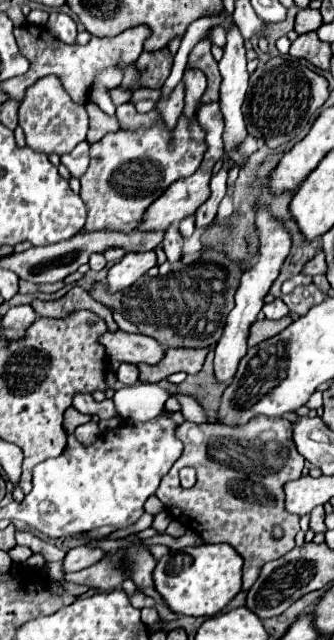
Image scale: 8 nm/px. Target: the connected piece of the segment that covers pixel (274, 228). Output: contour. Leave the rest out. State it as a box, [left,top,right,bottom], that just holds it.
[215,209,291,383]

